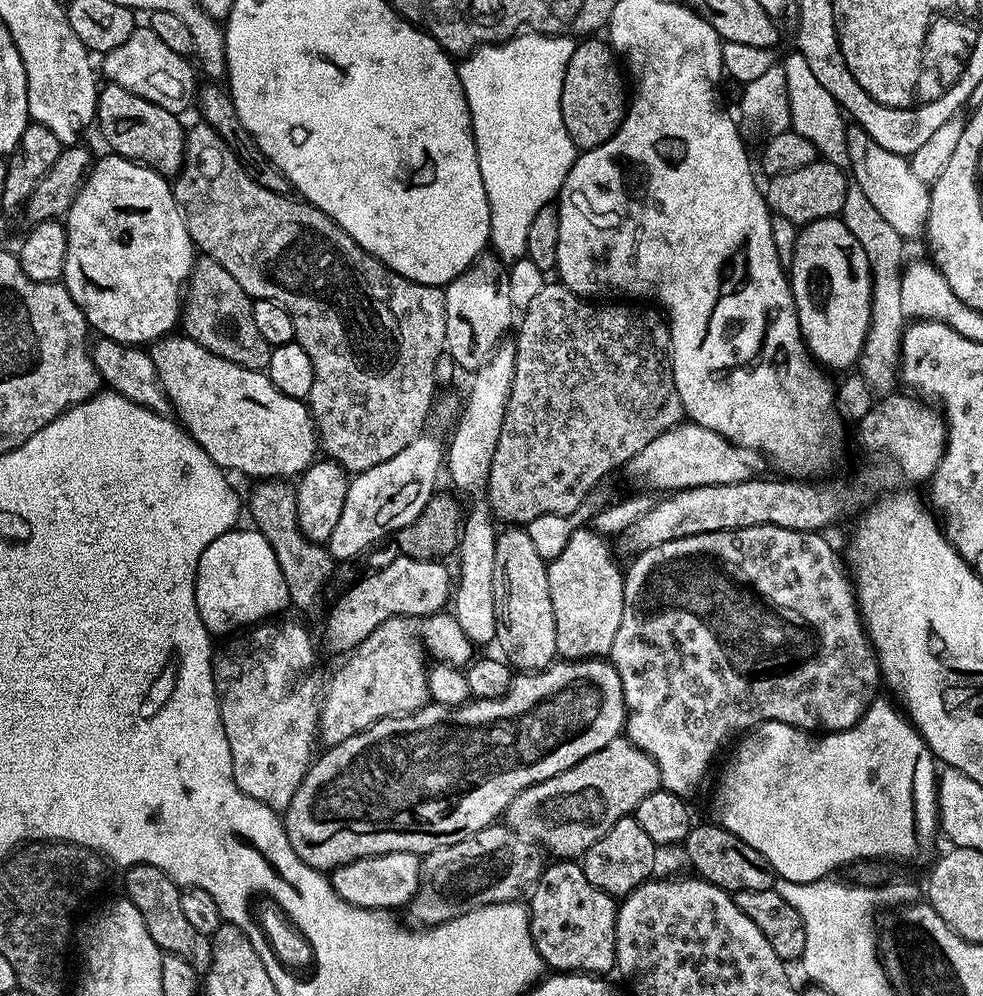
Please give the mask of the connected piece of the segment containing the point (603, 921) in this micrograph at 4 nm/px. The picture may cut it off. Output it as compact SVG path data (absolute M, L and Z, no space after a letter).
M560 858L552 863L540 873L540 879L536 881L530 892L532 904L530 903L528 925L532 931L534 946L545 965L557 973L575 972L603 977L608 974L604 972L616 968L617 901L589 882L579 863L568 858Z

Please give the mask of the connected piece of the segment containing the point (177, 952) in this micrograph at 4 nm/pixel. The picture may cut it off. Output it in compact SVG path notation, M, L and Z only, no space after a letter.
M134 864L123 869L124 892L123 895L142 914L142 922L146 922L146 930L150 930L150 938L154 938L156 945L160 947L161 953L183 958L189 966L201 974L207 973L212 961L211 939L198 930L185 917L180 901L181 885L175 884L173 880L158 866L149 864Z

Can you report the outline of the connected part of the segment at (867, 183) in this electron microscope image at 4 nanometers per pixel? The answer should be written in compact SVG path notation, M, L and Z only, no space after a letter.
M859 126L849 127L845 140L852 163L850 176L855 187L866 194L866 199L874 206L874 210L878 210L878 214L882 214L882 218L886 218L886 222L890 222L890 226L894 226L900 236L923 237L928 227L932 193L929 184L922 182L922 178L910 170L909 157L899 156L897 152L878 146L878 142L874 142L874 138L870 138L870 134L866 134L866 130Z

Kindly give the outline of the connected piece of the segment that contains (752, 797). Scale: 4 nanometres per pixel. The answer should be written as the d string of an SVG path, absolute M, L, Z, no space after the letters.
M877 698L869 704L864 711L864 716L853 728L847 728L841 732L830 732L817 735L809 734L803 728L795 728L786 722L774 722L767 720L764 724L758 724L751 729L739 741L736 753L728 760L724 768L724 777L716 788L716 800L720 803L719 823L728 832L733 832L746 846L754 846L762 858L772 867L773 873L779 879L789 880L795 884L809 884L815 880L823 880L831 877L835 868L843 864L849 866L857 862L884 862L888 860L912 860L923 848L932 844L932 839L938 836L938 809L936 806L936 782L938 779L938 764L932 751L926 746L926 742L918 734L916 727L908 721L907 716L900 711L899 707L891 699Z

